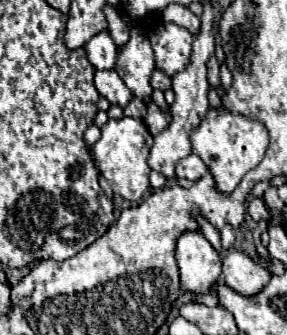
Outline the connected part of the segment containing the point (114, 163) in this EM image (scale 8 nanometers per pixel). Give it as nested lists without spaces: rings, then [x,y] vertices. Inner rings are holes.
[[[124,116],[122,120],[108,120],[102,126],[100,140],[92,146],[92,156],[100,174],[110,182],[112,190],[120,194],[124,200],[140,200],[144,192],[150,188],[148,154],[150,154],[152,142],[154,138],[142,120]]]

